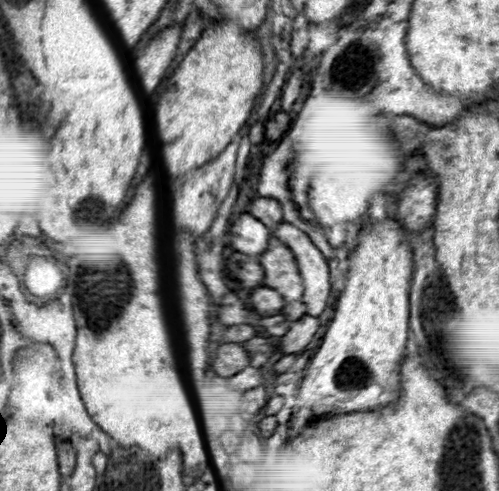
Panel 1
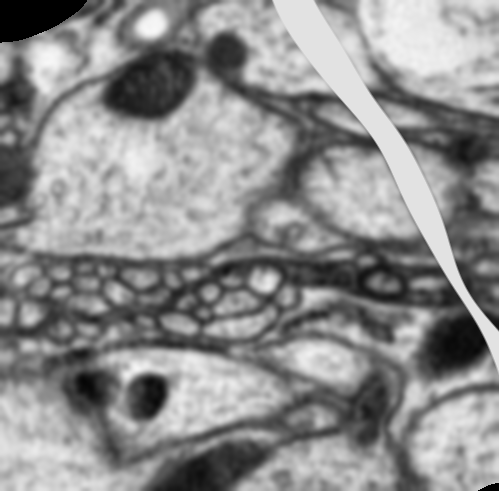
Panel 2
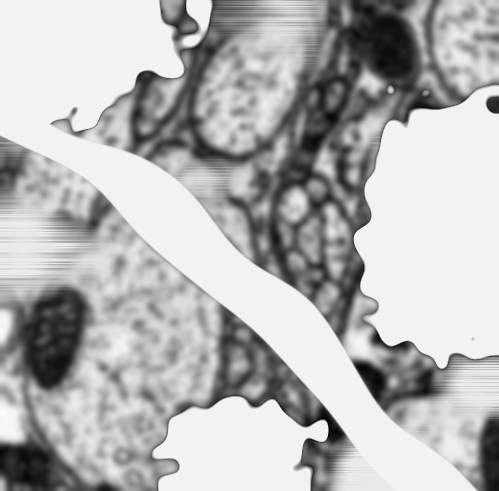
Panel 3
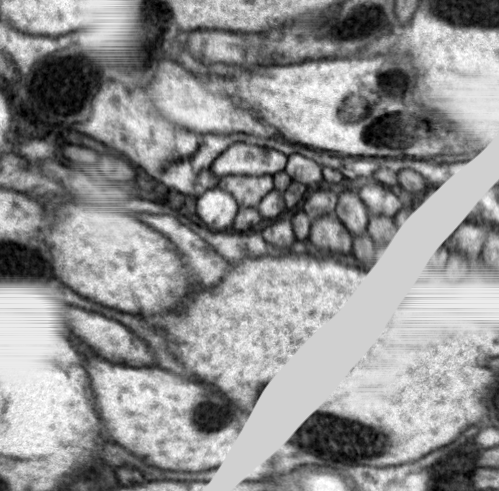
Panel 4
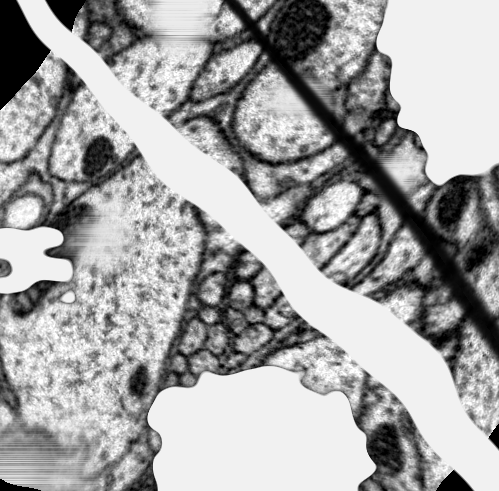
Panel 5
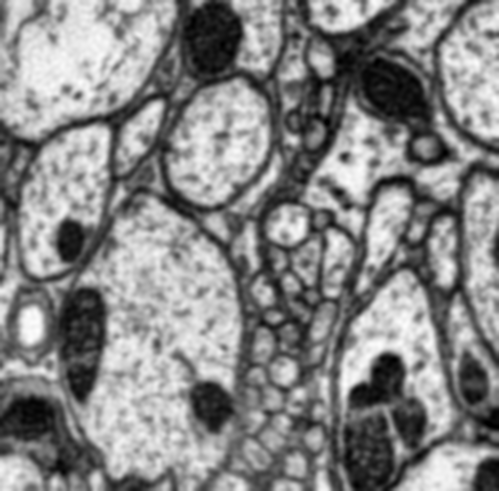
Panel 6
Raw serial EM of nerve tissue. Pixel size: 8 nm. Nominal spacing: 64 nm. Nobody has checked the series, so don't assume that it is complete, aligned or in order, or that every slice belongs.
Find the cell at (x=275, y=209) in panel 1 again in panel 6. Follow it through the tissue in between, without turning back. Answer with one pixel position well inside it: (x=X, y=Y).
(x=321, y=221)

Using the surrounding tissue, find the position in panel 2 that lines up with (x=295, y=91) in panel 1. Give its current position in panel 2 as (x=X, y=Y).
(x=435, y=288)

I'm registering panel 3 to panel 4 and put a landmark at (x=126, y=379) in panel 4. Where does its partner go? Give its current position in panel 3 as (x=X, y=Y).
(x=118, y=122)

